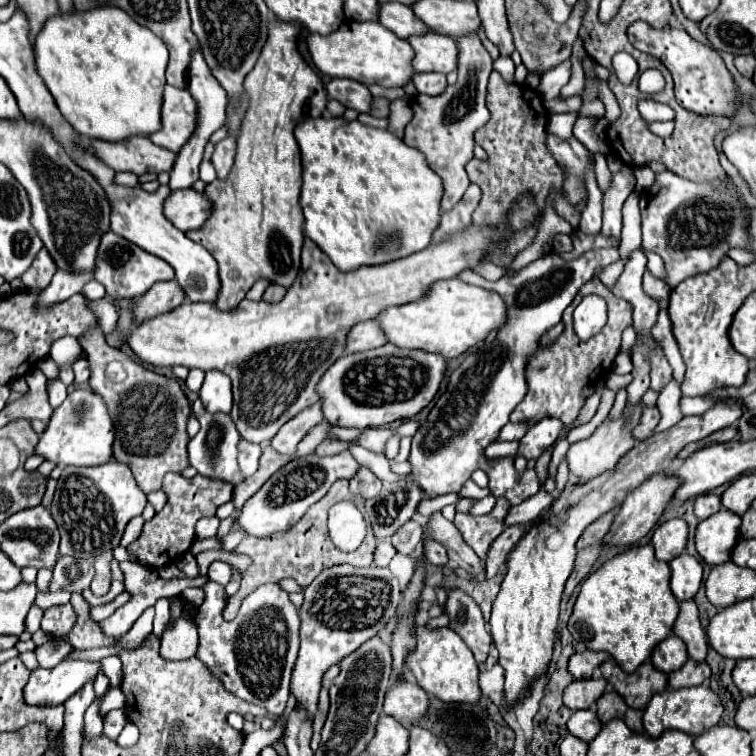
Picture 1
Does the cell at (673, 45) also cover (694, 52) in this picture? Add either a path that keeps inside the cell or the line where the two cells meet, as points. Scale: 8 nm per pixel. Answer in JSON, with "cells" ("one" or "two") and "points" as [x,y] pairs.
{"cells":"one","points":[[682,54]]}

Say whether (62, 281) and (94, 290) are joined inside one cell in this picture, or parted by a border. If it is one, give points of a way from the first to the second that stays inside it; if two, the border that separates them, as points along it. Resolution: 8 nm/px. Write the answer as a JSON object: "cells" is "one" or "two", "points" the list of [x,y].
{"cells":"two","points":[[81,293],[82,289],[87,284],[89,284],[89,282],[93,279]]}

